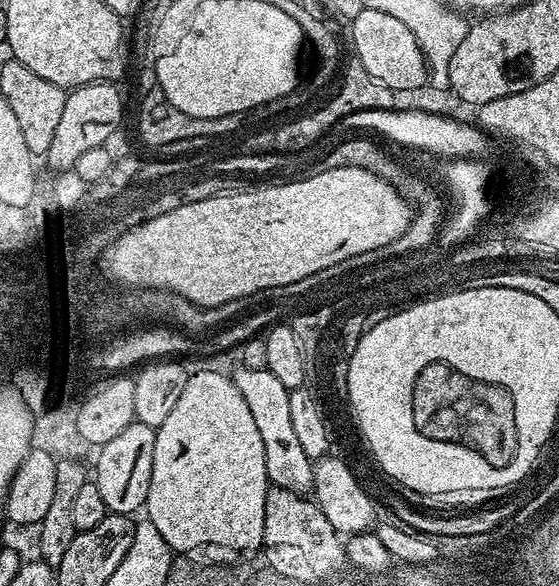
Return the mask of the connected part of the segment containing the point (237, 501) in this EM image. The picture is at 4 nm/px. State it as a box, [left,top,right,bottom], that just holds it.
[144,372,271,554]

